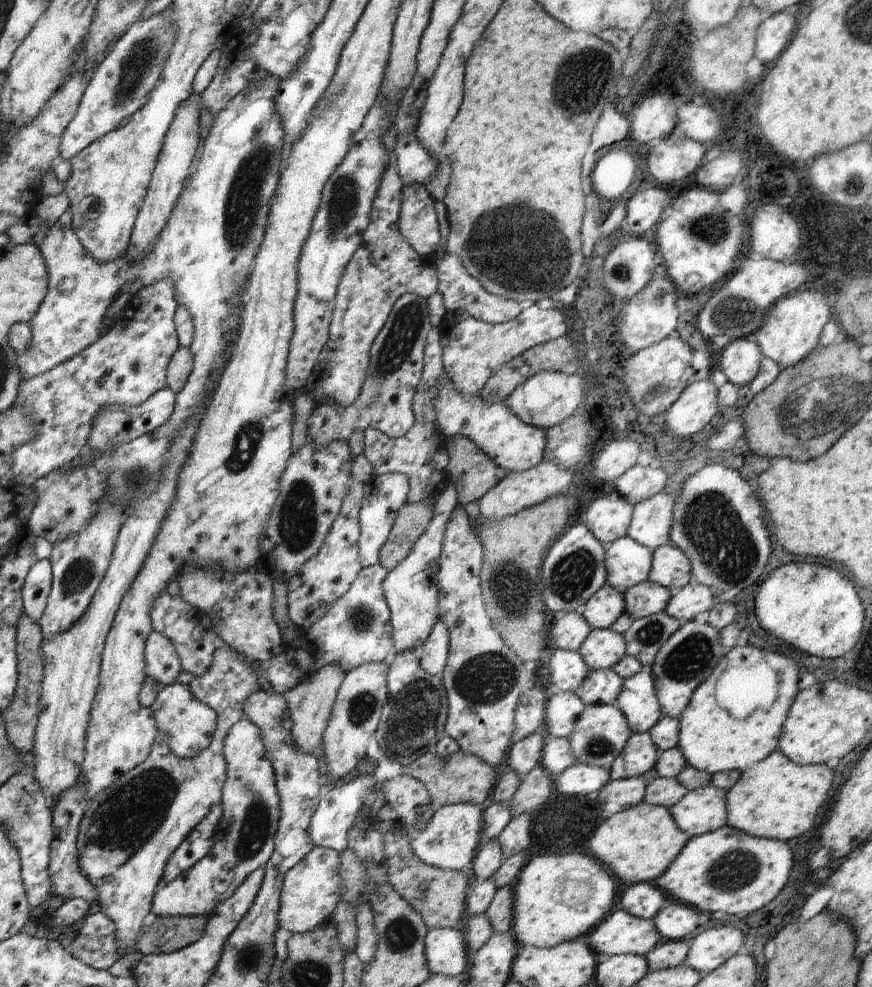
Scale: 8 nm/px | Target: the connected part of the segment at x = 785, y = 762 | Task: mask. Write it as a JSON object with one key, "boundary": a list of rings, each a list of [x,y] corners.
{"boundary":[[[776,749],[764,760],[742,770],[738,782],[726,791],[727,824],[755,837],[789,842],[812,828],[832,788],[833,773],[826,764],[797,765]]]}

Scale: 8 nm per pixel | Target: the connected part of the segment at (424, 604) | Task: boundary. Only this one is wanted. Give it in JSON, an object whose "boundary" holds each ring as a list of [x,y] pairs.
{"boundary":[[[450,483],[438,496],[433,517],[426,532],[414,543],[410,554],[386,575],[382,586],[391,612],[394,653],[416,650],[430,636],[432,627],[439,621],[438,565],[447,522],[457,507],[457,488]]]}

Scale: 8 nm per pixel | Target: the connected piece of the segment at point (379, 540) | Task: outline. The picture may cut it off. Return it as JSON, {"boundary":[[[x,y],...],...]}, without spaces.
{"boundary":[[[386,473],[372,475],[372,478],[363,484],[366,491],[359,514],[361,533],[359,536],[359,561],[362,566],[378,564],[378,552],[386,542],[397,518],[398,509],[407,502],[409,497],[409,479],[402,473]]]}

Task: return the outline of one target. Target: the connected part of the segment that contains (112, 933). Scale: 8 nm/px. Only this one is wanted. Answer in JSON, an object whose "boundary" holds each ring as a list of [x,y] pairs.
{"boundary":[[[95,909],[82,920],[77,937],[69,944],[68,952],[95,970],[107,971],[120,959],[117,930],[109,916]]]}

